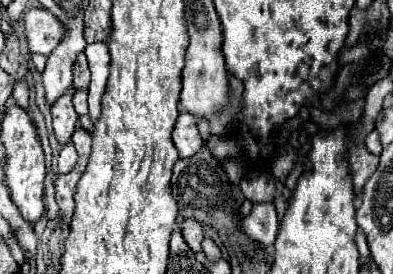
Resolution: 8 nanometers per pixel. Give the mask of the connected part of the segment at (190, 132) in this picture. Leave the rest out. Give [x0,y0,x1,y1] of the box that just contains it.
[172,112,204,158]

